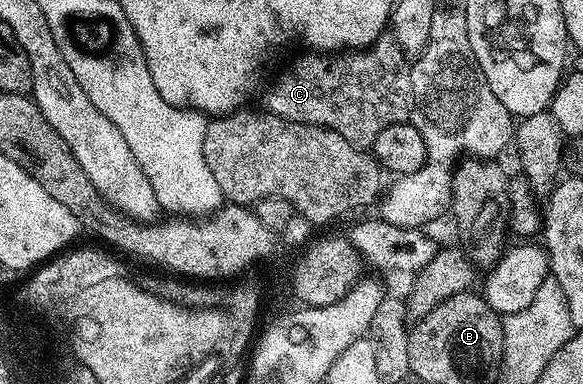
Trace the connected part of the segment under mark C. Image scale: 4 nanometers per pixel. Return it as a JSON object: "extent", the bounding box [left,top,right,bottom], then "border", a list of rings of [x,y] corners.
{"extent":[263,32,412,151],"border":[[[385,32],[368,46],[348,48],[343,52],[307,52],[296,58],[264,94],[263,109],[269,114],[307,126],[333,130],[352,146],[367,151],[378,140],[378,134],[392,124],[407,122],[412,117],[412,62],[395,35]]]}

